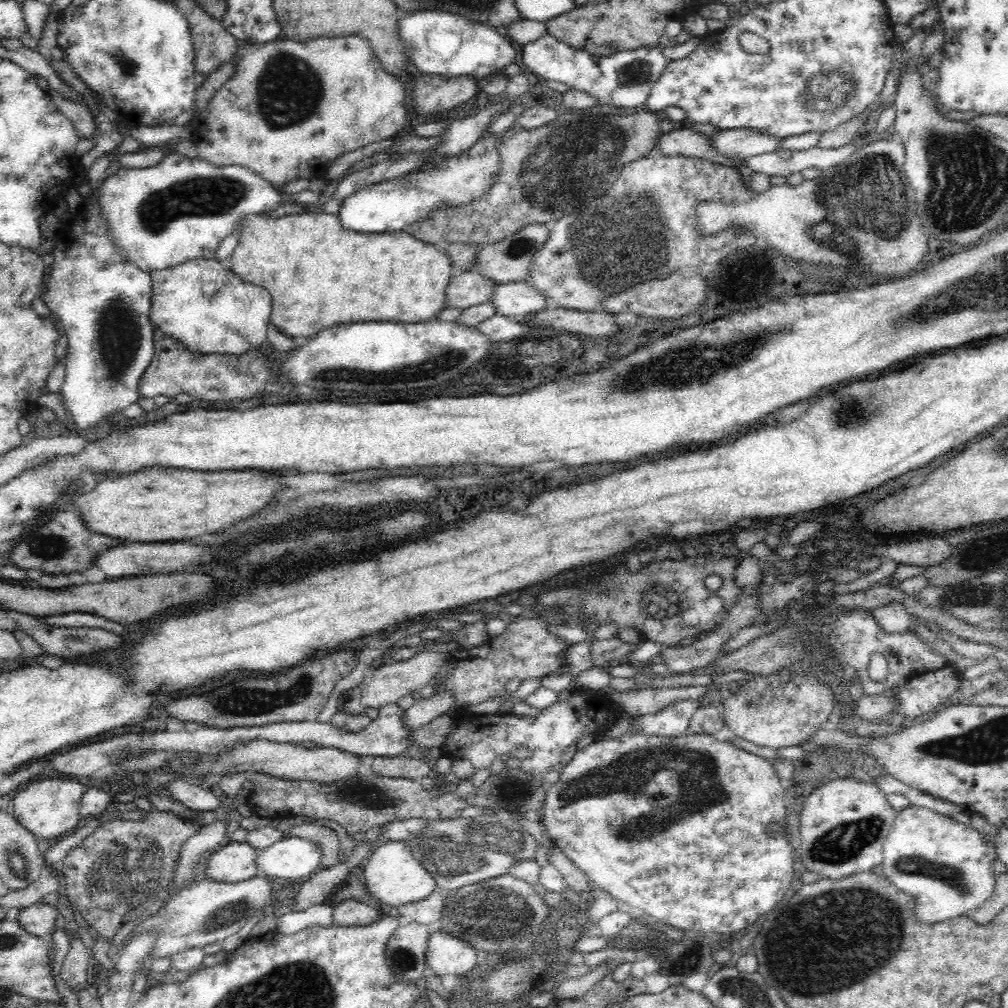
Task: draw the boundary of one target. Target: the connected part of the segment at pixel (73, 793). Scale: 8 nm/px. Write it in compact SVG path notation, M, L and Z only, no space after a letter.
M75 779L25 782L21 792L13 799L15 819L33 836L38 838L64 837L76 830L79 824L79 804L84 794L84 785Z

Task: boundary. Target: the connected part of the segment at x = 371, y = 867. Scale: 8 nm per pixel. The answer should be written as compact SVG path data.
M383 841L376 845L359 869L365 888L388 906L412 904L427 899L437 888L435 878L416 861L404 841Z

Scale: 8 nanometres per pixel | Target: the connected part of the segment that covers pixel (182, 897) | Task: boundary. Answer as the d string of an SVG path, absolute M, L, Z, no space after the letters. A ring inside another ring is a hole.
M257 874L240 882L218 882L198 880L189 889L180 891L170 899L158 914L152 914L146 922L136 926L136 932L156 928L155 943L151 956L172 956L182 950L200 947L213 942L222 942L232 934L240 932L249 921L249 916L265 905L272 903L276 896L272 892L273 880L264 874Z

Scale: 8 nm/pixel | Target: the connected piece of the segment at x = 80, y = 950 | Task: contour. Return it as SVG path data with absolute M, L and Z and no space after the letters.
M74 937L70 941L68 951L63 960L62 970L60 970L62 980L70 988L76 988L76 986L81 986L81 988L86 987L86 974L88 968L92 965L89 963L91 958L91 949L87 948L83 942L78 941Z

